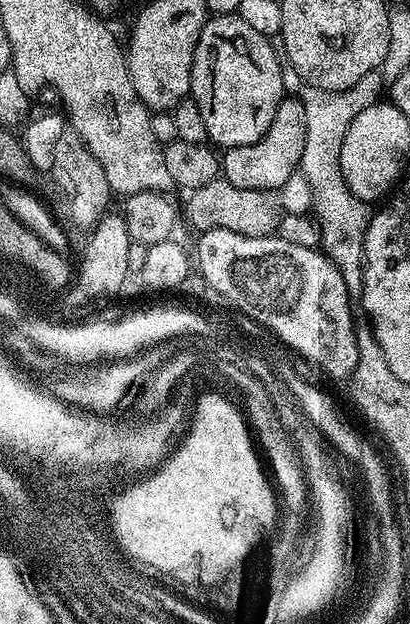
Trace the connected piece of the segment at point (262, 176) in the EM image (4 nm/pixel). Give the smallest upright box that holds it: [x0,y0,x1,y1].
[220,97,306,190]

